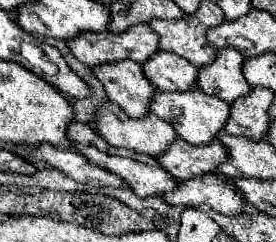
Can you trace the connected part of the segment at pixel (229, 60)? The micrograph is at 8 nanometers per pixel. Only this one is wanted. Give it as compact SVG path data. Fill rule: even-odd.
M219 50L217 58L211 66L199 68L197 86L219 100L233 104L237 98L245 98L251 92L243 76L243 62L245 58L237 50Z

